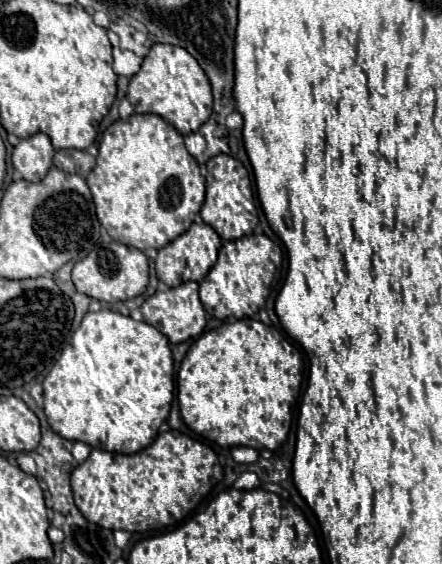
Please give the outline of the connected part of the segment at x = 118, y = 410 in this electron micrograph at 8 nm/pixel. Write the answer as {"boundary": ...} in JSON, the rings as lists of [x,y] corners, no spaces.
{"boundary":[[[101,309],[83,317],[81,327],[71,337],[69,349],[61,353],[61,357],[45,377],[43,409],[51,429],[61,437],[87,443],[95,449],[131,455],[149,447],[149,443],[153,443],[153,439],[157,437],[161,423],[165,423],[169,417],[173,389],[173,355],[169,339],[165,339],[161,331],[145,321],[135,321],[111,309]]]}

